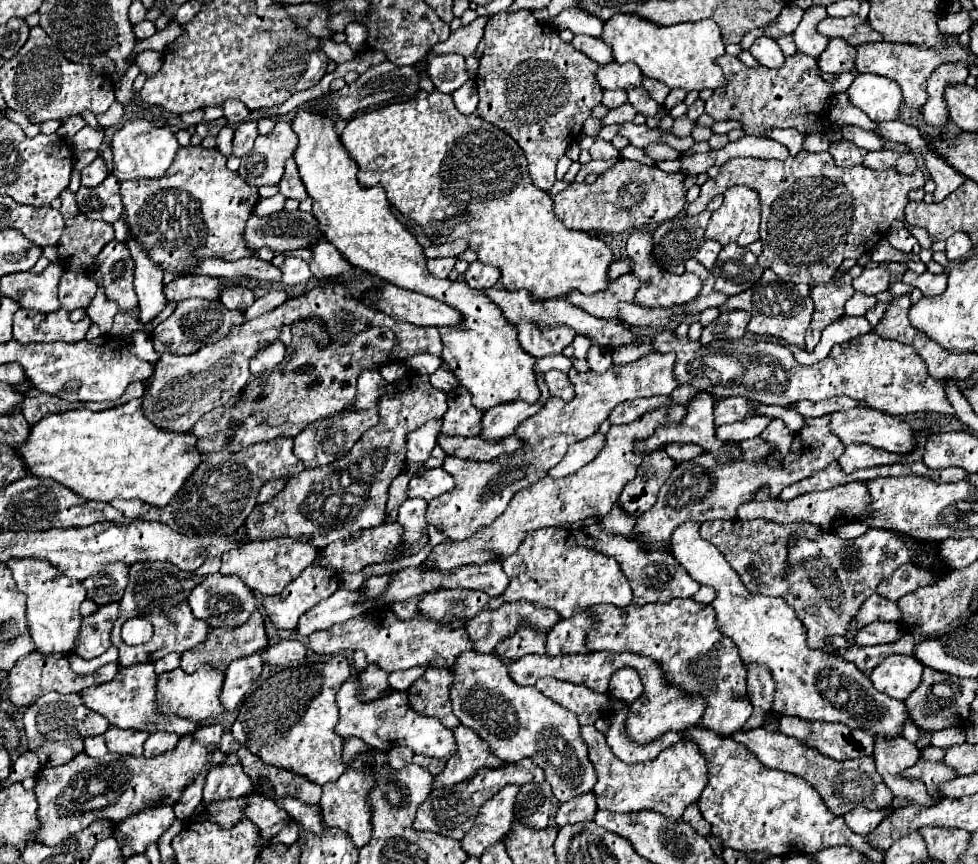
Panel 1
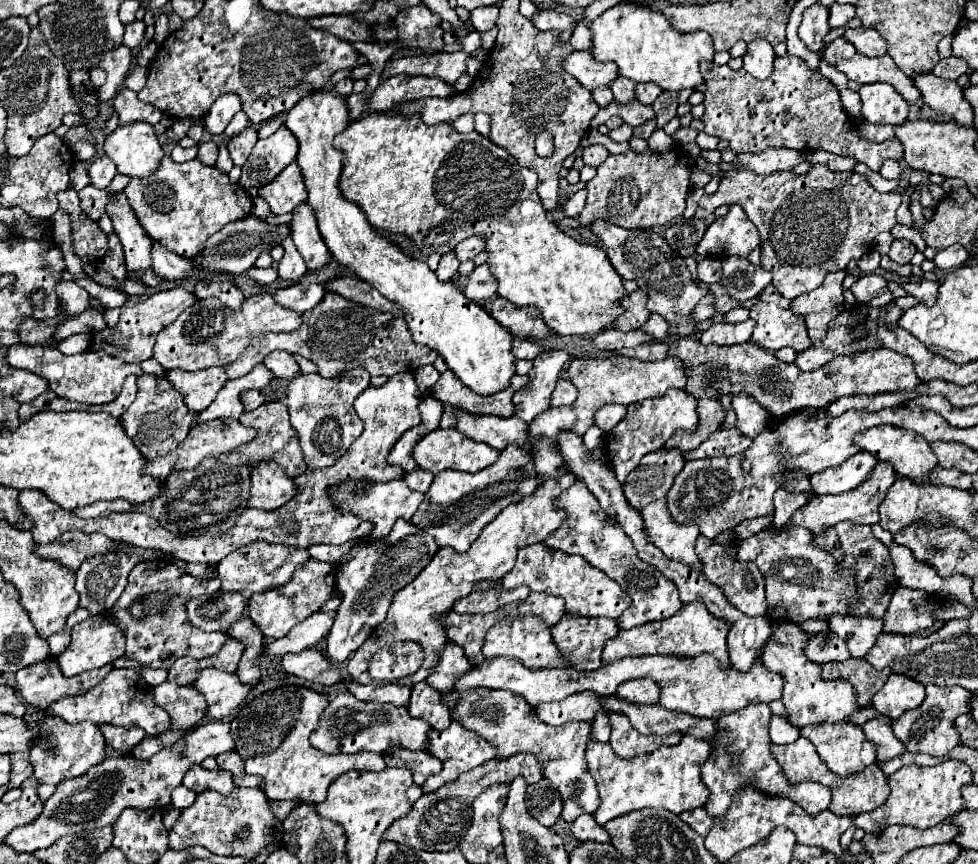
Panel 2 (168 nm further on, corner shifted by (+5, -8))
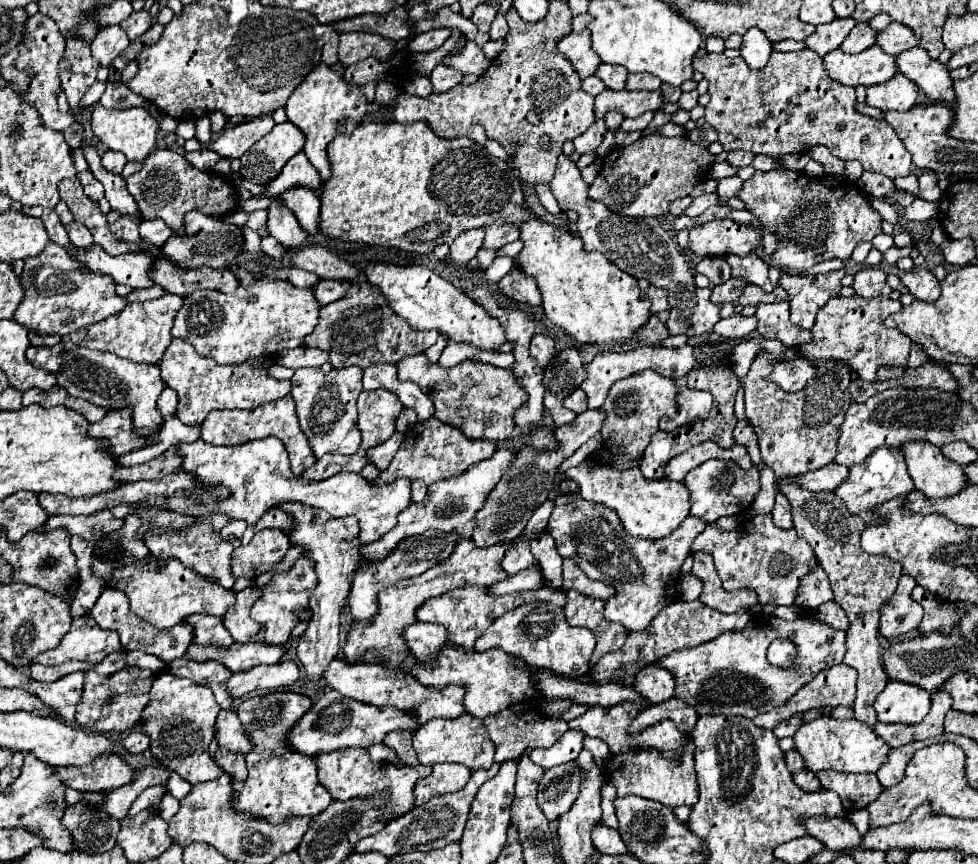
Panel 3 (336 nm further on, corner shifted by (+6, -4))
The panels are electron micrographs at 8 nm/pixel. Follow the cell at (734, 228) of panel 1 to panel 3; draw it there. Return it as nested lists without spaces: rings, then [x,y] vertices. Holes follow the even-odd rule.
[[[712,220],[690,230],[690,250],[698,256],[746,256],[762,240],[762,228],[748,228],[734,220]]]

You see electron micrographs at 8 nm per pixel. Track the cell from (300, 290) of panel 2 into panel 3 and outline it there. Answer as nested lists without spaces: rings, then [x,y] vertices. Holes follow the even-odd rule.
[[[320,280],[316,282],[316,288],[312,288],[316,300],[320,306],[330,304],[332,300],[338,300],[340,296],[346,294],[350,288],[350,282],[340,282],[340,280]]]

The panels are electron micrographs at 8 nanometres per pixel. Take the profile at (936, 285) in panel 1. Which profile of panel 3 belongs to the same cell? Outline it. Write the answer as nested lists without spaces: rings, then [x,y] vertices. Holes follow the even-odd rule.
[[[912,270],[902,276],[902,284],[916,300],[934,302],[940,296],[940,282],[930,270]]]

